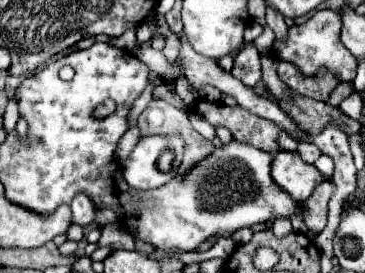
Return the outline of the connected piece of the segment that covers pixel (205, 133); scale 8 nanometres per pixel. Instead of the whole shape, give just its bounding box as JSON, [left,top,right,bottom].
[188,114,216,141]

